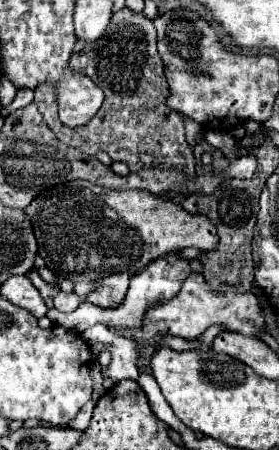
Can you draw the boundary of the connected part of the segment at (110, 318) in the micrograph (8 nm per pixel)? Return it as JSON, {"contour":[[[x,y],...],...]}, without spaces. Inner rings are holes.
{"contour":[[[169,253],[167,257],[159,257],[155,259],[143,273],[135,275],[131,279],[131,285],[129,285],[129,291],[127,291],[127,297],[123,299],[123,303],[115,309],[99,309],[97,305],[85,305],[81,303],[75,311],[71,313],[59,313],[54,308],[49,309],[47,317],[53,321],[53,323],[59,323],[67,329],[77,329],[79,333],[85,331],[87,327],[93,327],[95,323],[103,323],[105,327],[109,327],[111,331],[115,333],[125,333],[125,331],[137,331],[141,325],[143,325],[143,317],[145,317],[145,305],[155,305],[159,303],[161,299],[172,299],[179,293],[181,289],[181,283],[185,277],[191,275],[191,267],[189,267],[189,261],[181,259],[177,253]]]}

